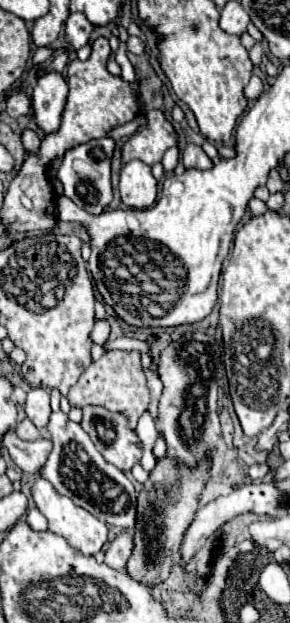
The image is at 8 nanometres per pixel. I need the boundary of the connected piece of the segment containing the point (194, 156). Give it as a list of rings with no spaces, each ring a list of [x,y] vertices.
[[[189,144],[185,148],[185,152],[183,152],[183,164],[185,164],[185,168],[197,168],[197,170],[209,170],[213,166],[211,158],[197,144]]]

